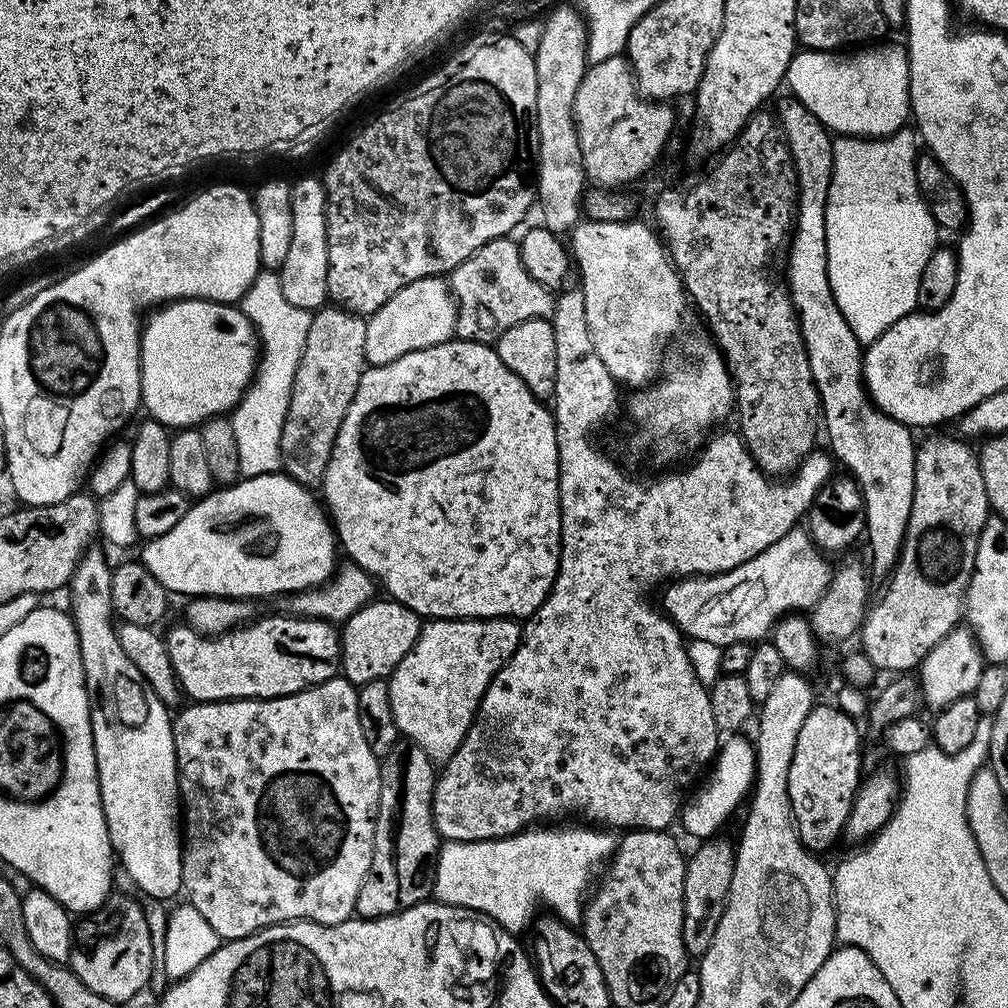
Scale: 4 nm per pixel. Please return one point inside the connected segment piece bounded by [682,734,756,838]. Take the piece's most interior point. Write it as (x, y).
(733, 774)

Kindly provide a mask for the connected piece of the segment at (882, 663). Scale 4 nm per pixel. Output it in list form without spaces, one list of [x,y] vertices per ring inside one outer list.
[[[956,434],[932,436],[929,440],[919,441],[914,466],[914,502],[904,545],[895,570],[883,585],[884,593],[877,600],[875,597],[874,603],[864,613],[864,623],[858,633],[858,640],[864,643],[862,651],[876,670],[885,668],[892,672],[888,674],[904,674],[915,669],[926,654],[930,654],[930,650],[961,623],[964,595],[974,570],[974,558],[978,554],[978,538],[990,515],[980,458],[977,449],[968,444],[971,443],[967,439]]]

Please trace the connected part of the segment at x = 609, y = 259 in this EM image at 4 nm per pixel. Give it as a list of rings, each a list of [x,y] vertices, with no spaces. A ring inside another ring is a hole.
[[[584,218],[570,230],[570,237],[572,236],[570,248],[574,253],[574,264],[575,267],[576,264],[580,267],[580,281],[578,281],[578,284],[583,291],[584,301],[586,302],[586,327],[590,329],[590,342],[594,342],[594,350],[598,354],[598,358],[602,358],[602,366],[606,366],[606,370],[610,370],[610,374],[616,381],[621,385],[629,384],[629,389],[632,390],[643,388],[653,383],[661,375],[660,359],[664,356],[664,340],[670,339],[679,330],[680,323],[684,320],[684,300],[686,304],[684,281],[681,280],[679,272],[672,267],[672,261],[665,245],[653,229],[652,232],[646,225],[639,224],[636,218],[629,218],[622,222],[602,222],[601,220]]]

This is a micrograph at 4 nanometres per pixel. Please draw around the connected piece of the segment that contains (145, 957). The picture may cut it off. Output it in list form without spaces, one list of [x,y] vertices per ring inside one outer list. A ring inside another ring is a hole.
[[[112,894],[102,908],[75,925],[70,967],[94,994],[123,1002],[132,1000],[151,982],[153,947],[141,901],[132,894]]]

